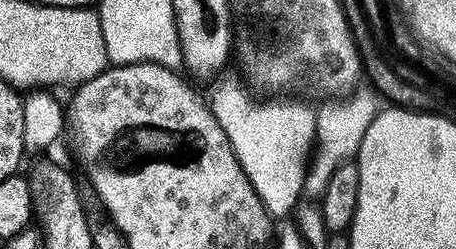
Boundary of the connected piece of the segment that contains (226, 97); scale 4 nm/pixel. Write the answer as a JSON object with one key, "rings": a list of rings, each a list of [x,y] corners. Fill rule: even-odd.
{"rings":[[[234,78],[217,82],[213,83],[210,98],[208,96],[209,108],[220,128],[224,128],[224,136],[228,136],[236,160],[240,162],[240,168],[244,168],[244,176],[248,176],[266,211],[275,220],[285,219],[293,214],[303,197],[308,155],[316,145],[315,111],[298,102],[257,102],[253,98],[255,95]]]}

